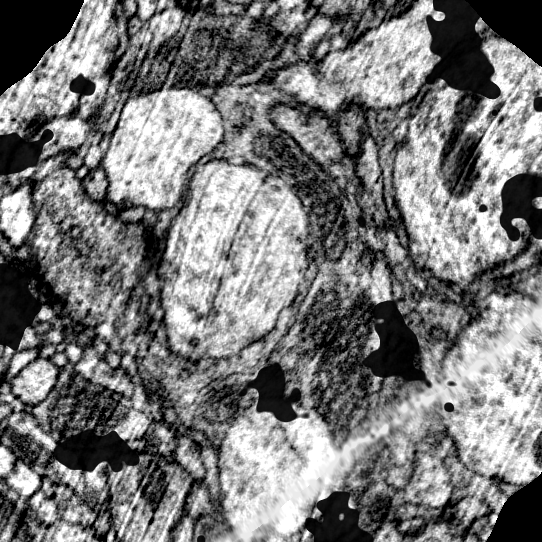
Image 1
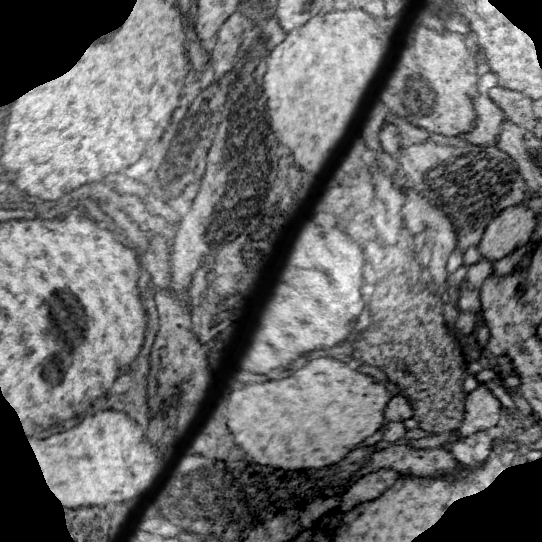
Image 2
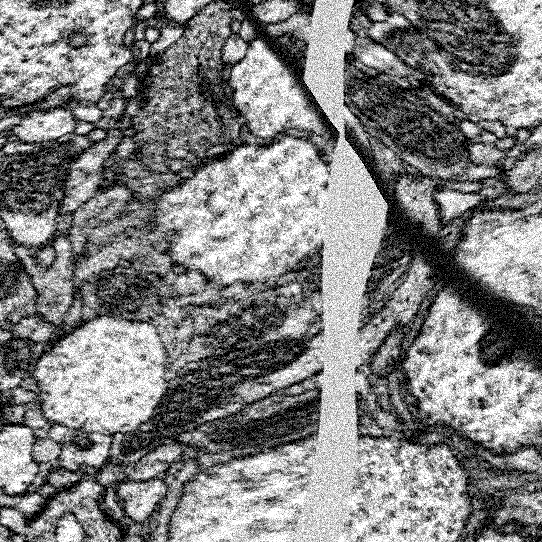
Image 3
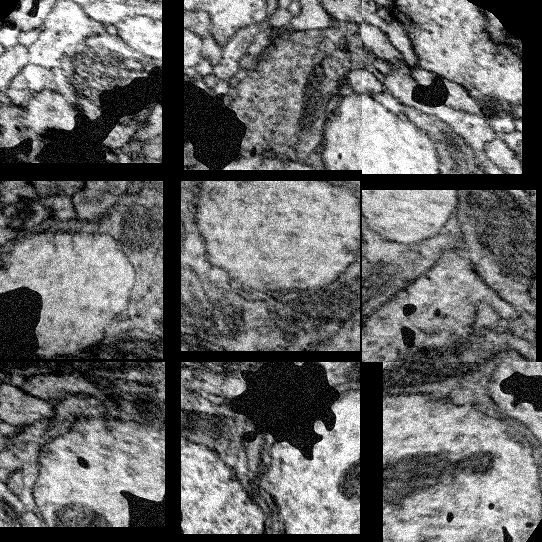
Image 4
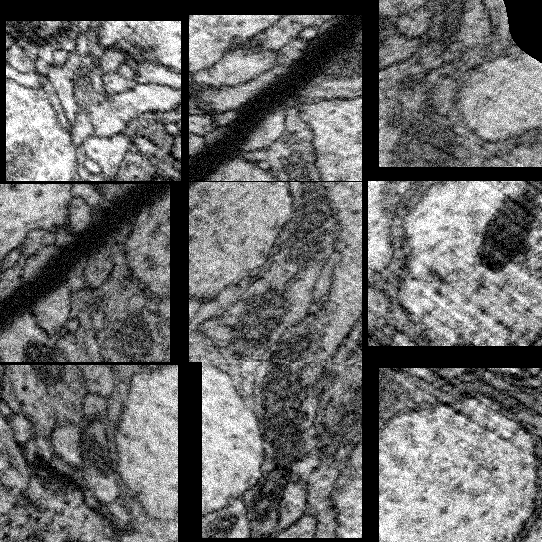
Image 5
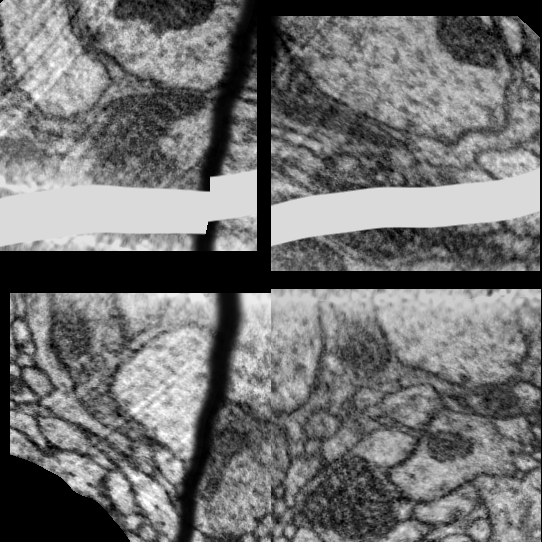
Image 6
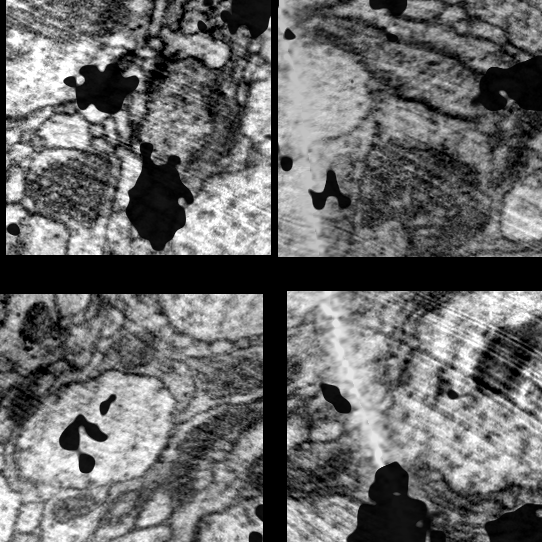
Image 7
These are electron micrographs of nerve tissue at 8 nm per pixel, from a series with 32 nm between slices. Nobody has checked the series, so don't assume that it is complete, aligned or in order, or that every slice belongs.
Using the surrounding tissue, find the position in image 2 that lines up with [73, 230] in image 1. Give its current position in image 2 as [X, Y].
[426, 381]

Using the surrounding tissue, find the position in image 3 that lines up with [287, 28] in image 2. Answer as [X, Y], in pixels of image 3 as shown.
[109, 439]

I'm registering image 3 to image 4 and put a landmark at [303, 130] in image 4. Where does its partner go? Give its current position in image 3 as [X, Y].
[221, 122]

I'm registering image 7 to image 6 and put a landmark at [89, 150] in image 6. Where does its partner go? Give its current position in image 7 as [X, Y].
[471, 171]

